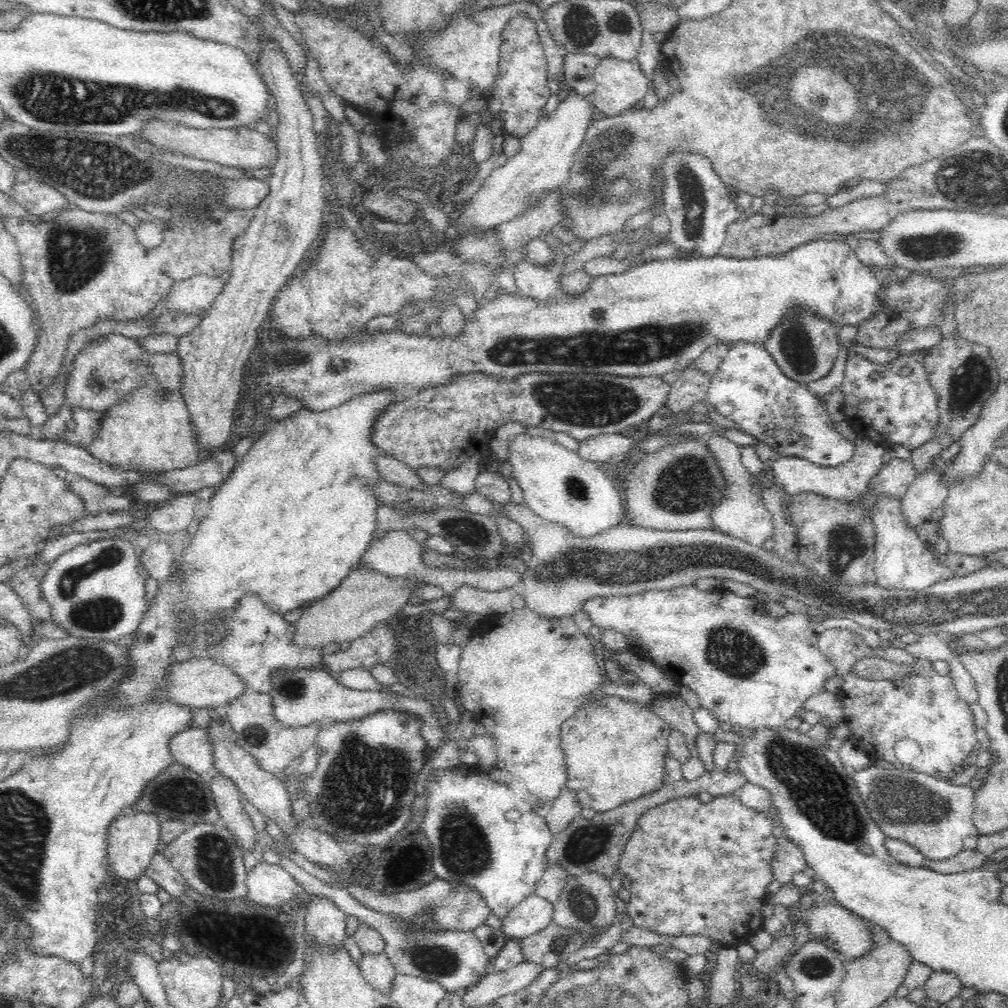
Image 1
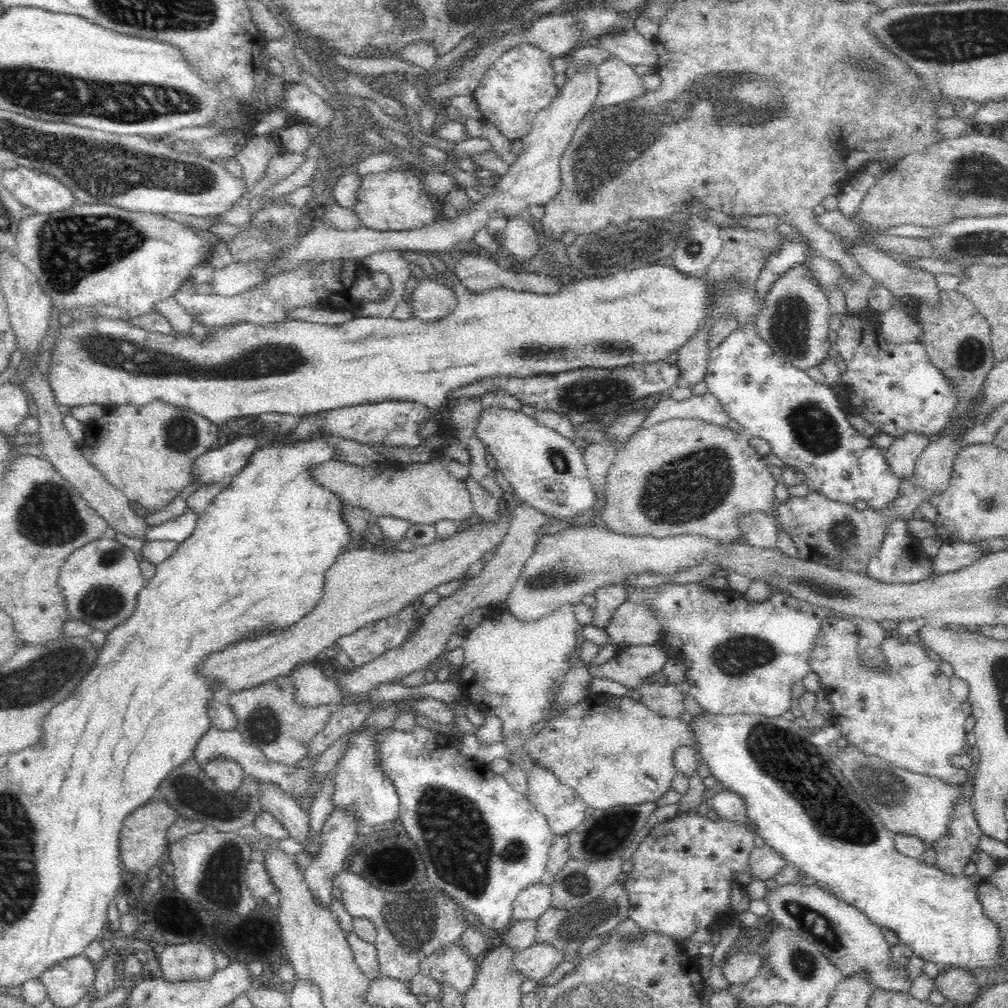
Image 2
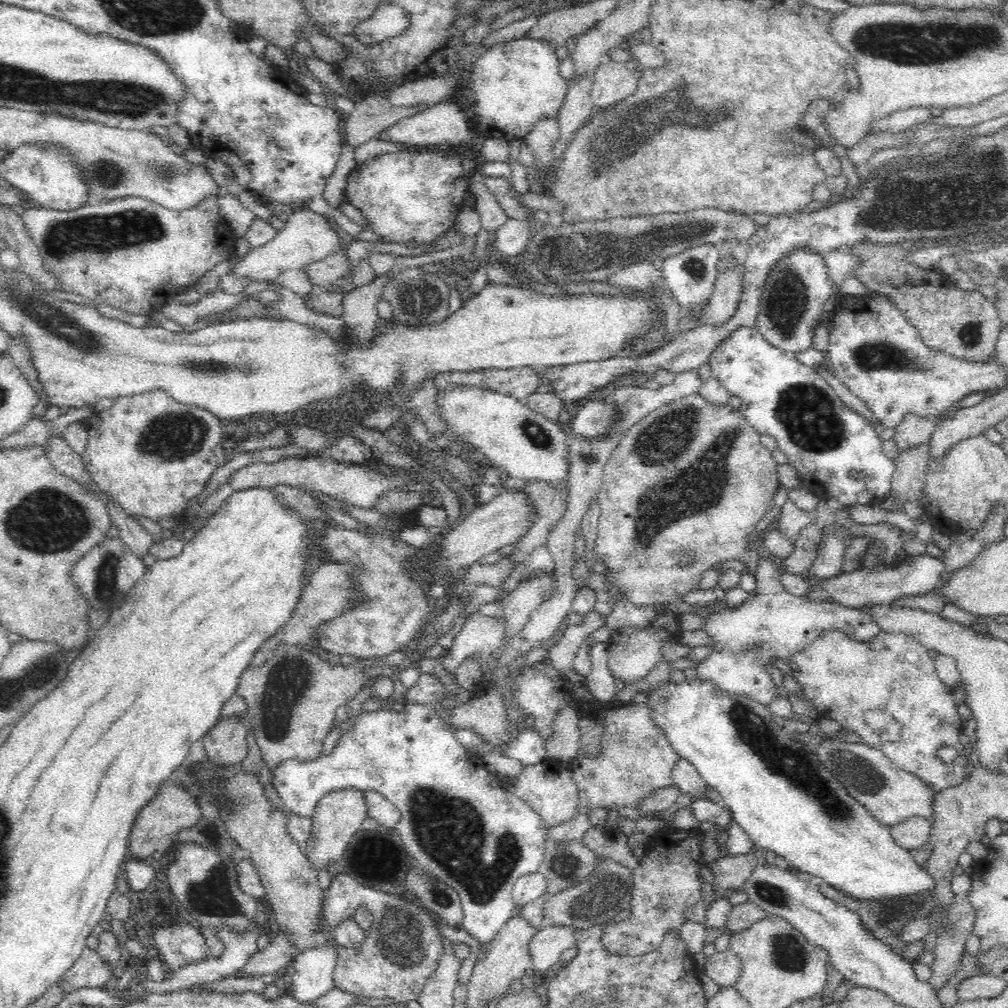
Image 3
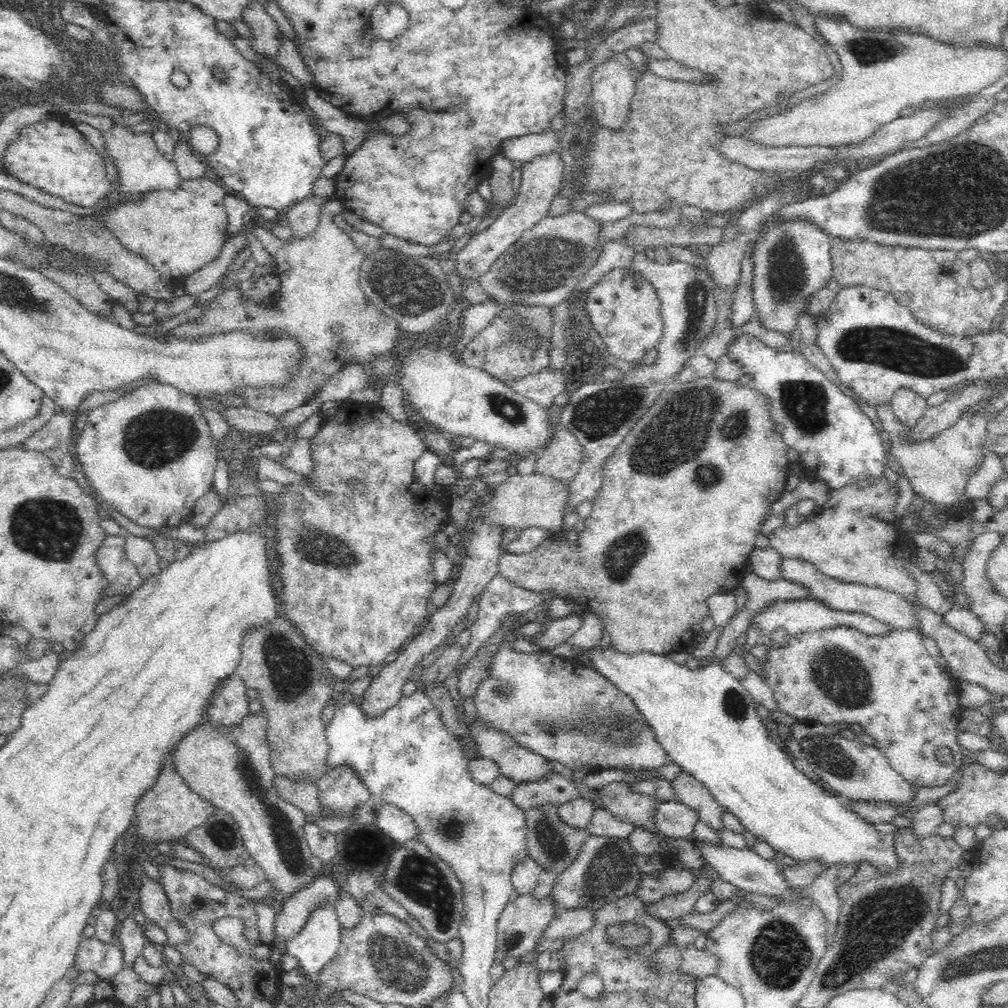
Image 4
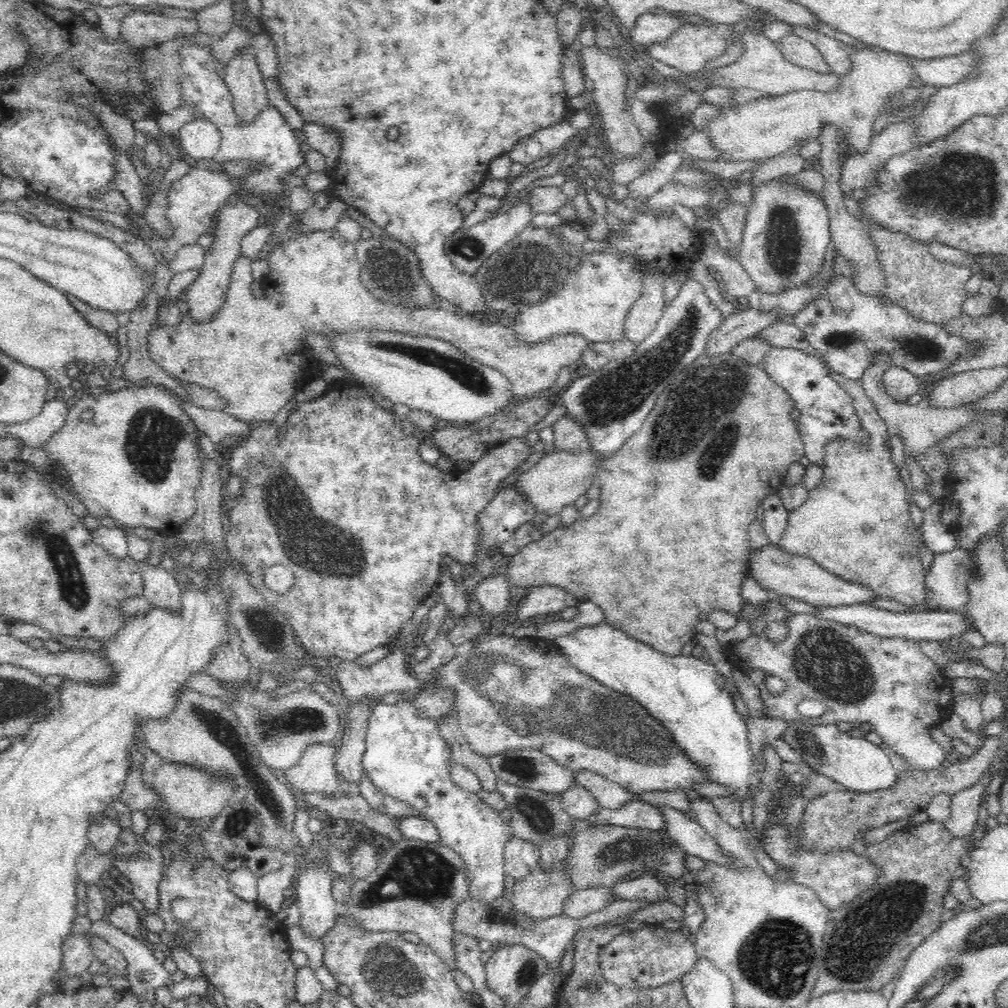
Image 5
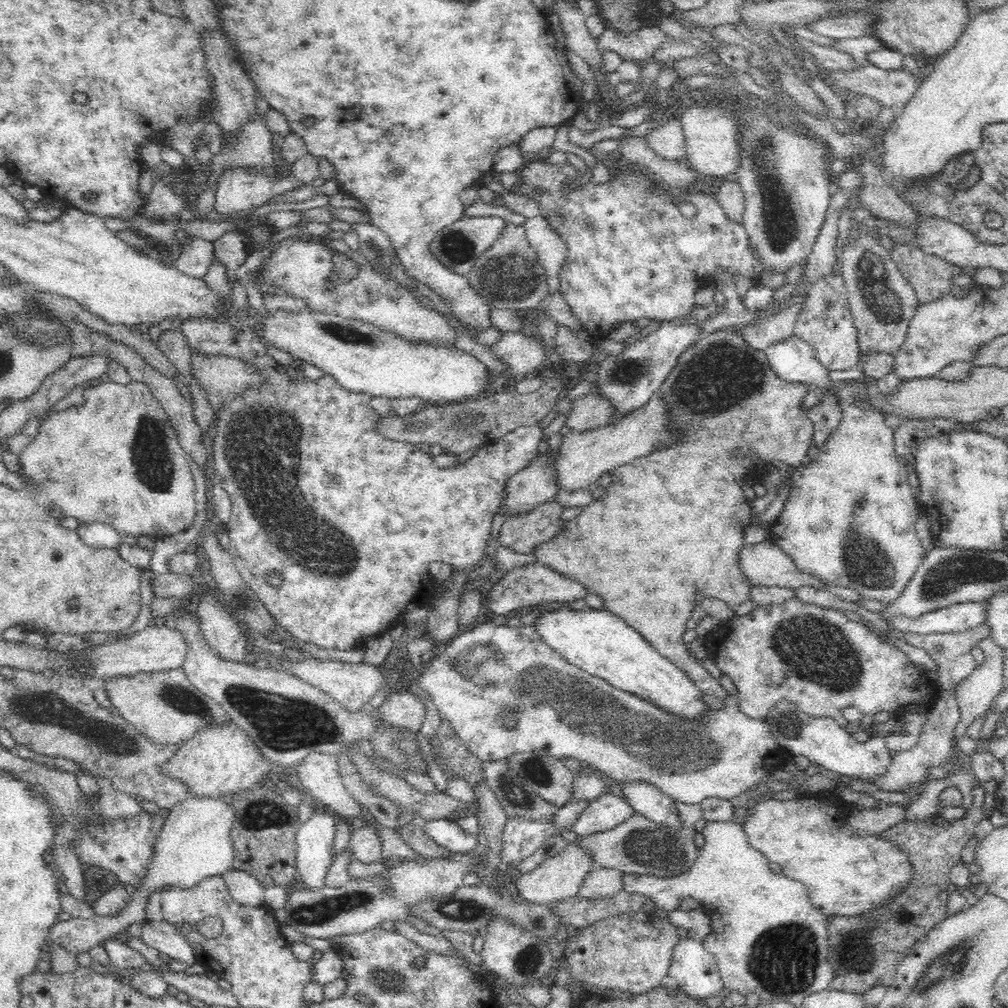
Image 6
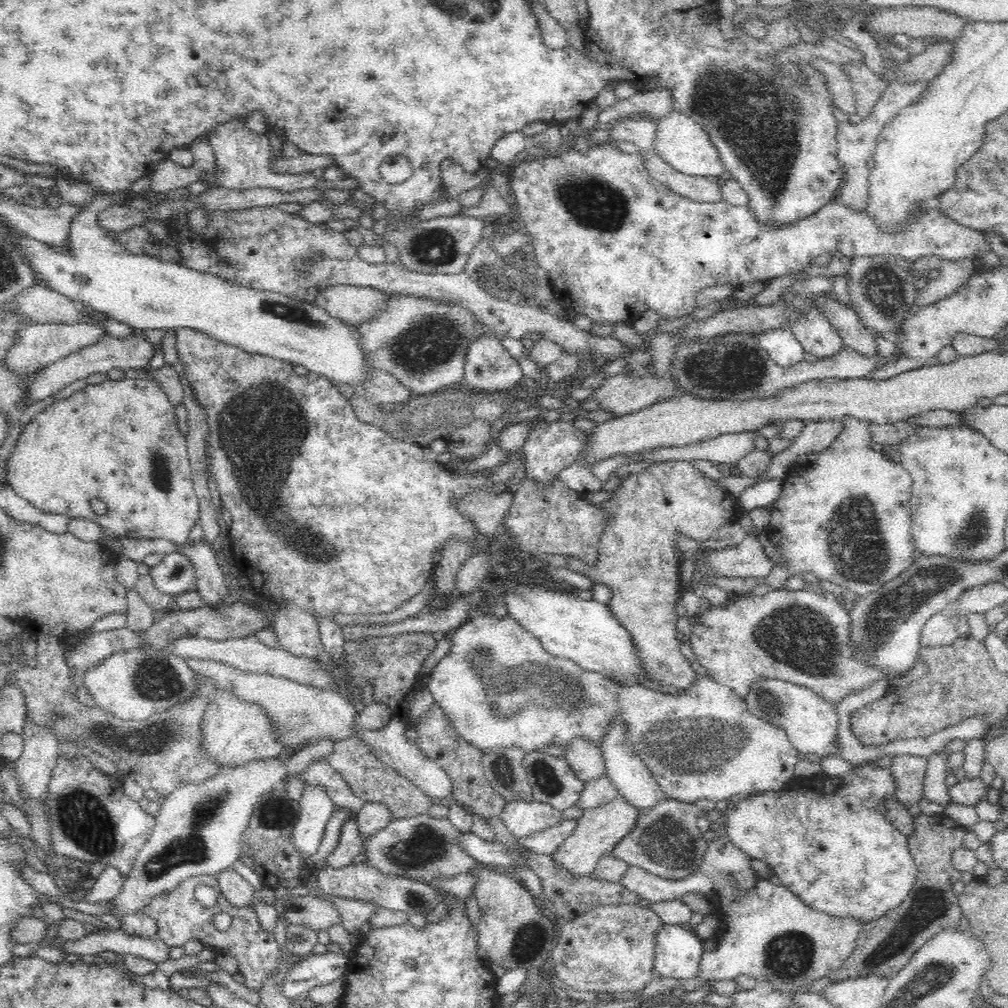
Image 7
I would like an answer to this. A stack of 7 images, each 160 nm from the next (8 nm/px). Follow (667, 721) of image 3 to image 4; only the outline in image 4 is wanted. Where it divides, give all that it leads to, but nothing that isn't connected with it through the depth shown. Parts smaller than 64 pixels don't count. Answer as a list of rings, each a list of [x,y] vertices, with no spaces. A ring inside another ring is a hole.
[[[754,571],[745,572],[741,579],[741,586],[746,589],[749,599],[743,610],[723,628],[710,664],[702,666],[702,664],[688,662],[680,666],[669,660],[666,655],[648,653],[626,655],[614,651],[610,646],[607,649],[600,649],[598,646],[592,651],[584,650],[579,661],[584,667],[592,668],[602,674],[616,688],[632,697],[646,724],[654,731],[656,741],[669,757],[694,778],[704,783],[720,806],[736,816],[746,832],[770,844],[780,859],[789,857],[797,862],[819,860],[824,868],[844,867],[850,862],[862,864],[867,860],[869,864],[880,870],[882,875],[894,873],[898,868],[898,855],[894,849],[894,829],[886,823],[876,825],[862,819],[856,811],[846,807],[845,801],[837,794],[826,792],[816,780],[799,771],[784,745],[778,739],[770,737],[770,730],[762,716],[758,715],[756,701],[752,695],[740,681],[723,668],[722,661],[733,652],[733,648],[737,646],[737,638],[748,631],[749,623],[758,611],[780,600],[811,599],[811,593],[802,584],[784,578],[764,580]]]

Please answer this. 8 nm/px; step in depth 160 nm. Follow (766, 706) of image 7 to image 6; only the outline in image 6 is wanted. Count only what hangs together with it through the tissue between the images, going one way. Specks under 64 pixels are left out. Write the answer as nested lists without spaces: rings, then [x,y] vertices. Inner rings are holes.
[[[780,700],[770,710],[765,722],[770,728],[770,733],[774,735],[774,741],[785,750],[786,754],[790,754],[793,757],[801,754],[809,762],[818,764],[820,768],[838,772],[842,779],[848,776],[860,780],[880,778],[880,776],[886,774],[886,770],[888,770],[888,766],[892,762],[893,756],[890,755],[890,751],[886,747],[886,738],[874,737],[862,744],[862,742],[858,742],[856,738],[846,732],[837,720],[826,716],[806,714],[787,700]]]

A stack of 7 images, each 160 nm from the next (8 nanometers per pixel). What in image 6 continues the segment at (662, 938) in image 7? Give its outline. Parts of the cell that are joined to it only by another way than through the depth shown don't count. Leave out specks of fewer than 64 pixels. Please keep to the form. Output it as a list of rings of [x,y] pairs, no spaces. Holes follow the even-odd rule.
[[[685,938],[676,944],[667,975],[696,1000],[706,1000],[722,992],[722,977],[716,959],[699,939]]]

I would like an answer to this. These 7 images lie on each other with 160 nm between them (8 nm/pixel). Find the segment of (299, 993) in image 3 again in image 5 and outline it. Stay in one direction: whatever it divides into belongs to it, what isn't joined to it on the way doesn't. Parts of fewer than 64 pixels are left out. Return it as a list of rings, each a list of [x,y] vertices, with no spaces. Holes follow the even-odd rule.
[[[325,856],[320,861],[322,867],[299,872],[298,886],[292,897],[301,914],[299,927],[316,940],[323,940],[336,924],[336,900],[332,890],[336,876]]]

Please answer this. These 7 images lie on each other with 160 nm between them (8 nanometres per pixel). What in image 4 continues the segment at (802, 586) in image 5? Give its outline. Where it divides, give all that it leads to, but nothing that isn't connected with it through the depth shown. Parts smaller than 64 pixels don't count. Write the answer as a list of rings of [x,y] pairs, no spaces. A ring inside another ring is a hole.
[[[782,558],[780,576],[794,583],[802,584],[811,593],[812,599],[820,600],[834,610],[844,612],[864,612],[866,615],[898,630],[917,630],[921,627],[915,605],[901,594],[882,588],[868,587],[866,584],[840,582],[820,572],[811,562],[799,558]]]

